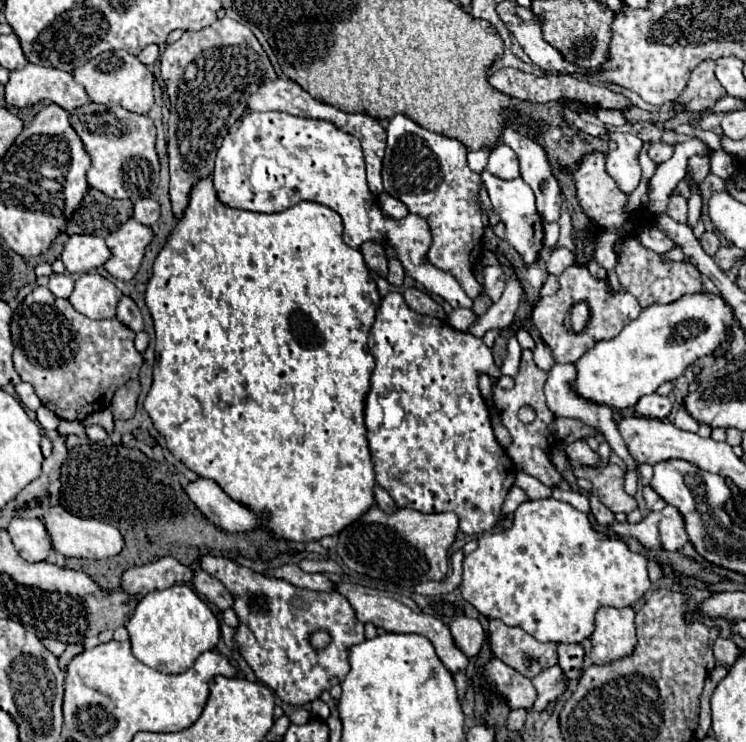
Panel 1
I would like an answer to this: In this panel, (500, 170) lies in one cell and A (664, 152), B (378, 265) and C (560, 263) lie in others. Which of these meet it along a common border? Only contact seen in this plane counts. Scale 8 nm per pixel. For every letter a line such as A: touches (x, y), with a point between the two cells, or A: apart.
A: apart
B: apart
C: apart

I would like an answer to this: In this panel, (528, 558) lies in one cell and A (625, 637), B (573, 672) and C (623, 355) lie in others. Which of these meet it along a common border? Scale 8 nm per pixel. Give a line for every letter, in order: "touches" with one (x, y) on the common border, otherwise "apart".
A: touches (606, 606)
B: touches (568, 643)
C: apart

